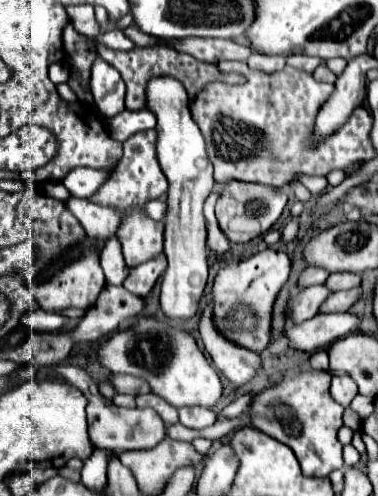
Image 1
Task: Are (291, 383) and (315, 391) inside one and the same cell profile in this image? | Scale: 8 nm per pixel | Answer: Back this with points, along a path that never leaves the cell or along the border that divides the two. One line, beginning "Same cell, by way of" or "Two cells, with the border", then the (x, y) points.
Same cell, by way of (304, 386)

